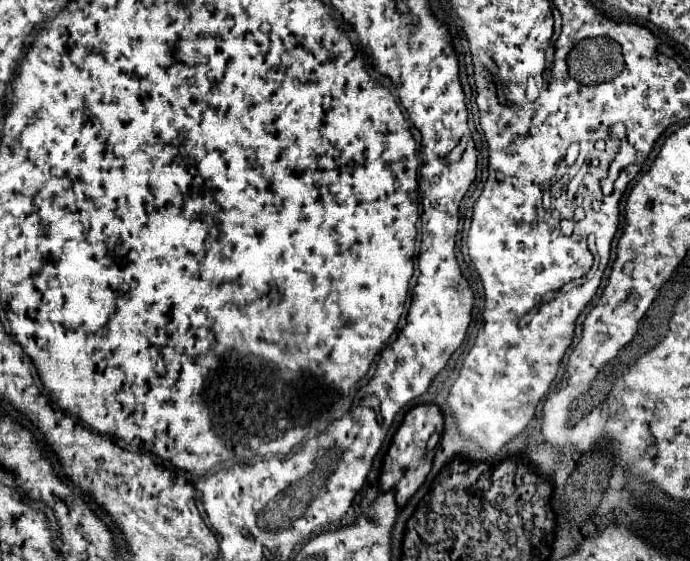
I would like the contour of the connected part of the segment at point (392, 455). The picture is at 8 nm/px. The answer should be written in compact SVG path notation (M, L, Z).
M435 403L417 405L405 415L399 431L395 433L393 445L391 445L387 457L385 457L383 473L381 473L381 479L379 479L383 491L389 491L389 489L397 487L397 499L409 499L415 489L413 487L403 489L399 483L419 483L419 487L423 485L427 473L431 471L431 461L433 461L433 451L429 449L429 439L435 433L441 435L441 427L443 427L443 415L441 415L441 409Z

